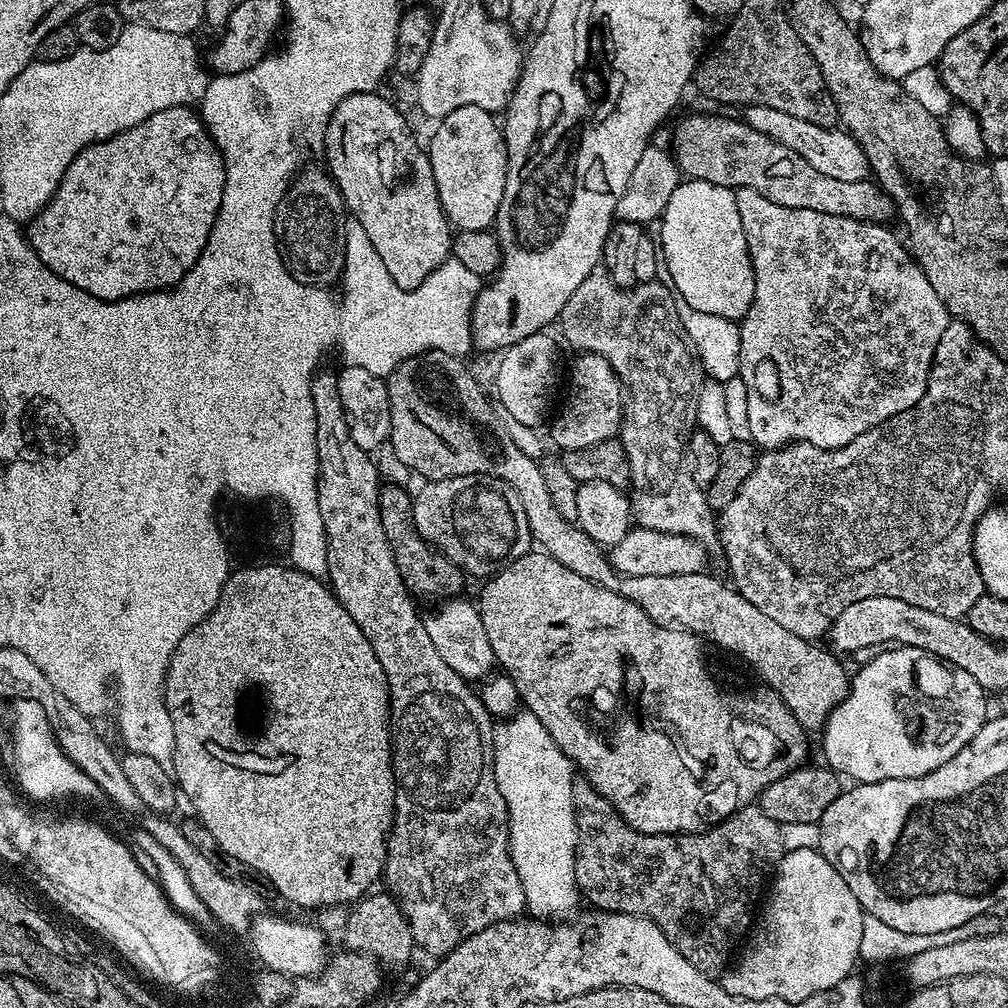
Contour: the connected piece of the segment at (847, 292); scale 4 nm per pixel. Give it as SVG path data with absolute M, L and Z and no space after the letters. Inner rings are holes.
M749 188L735 189L735 194L736 201L738 202L738 214L742 217L742 234L746 234L746 246L748 247L750 258L752 259L752 265L754 266L754 302L750 302L750 310L738 324L741 336L739 375L746 384L747 417L750 418L752 443L764 450L783 448L786 444L794 443L813 444L819 448L841 448L850 442L854 442L854 438L858 438L858 434L866 434L866 430L870 430L874 426L878 426L882 422L886 422L890 418L894 418L898 414L902 414L906 410L913 408L922 398L922 394L926 390L928 375L932 372L932 359L938 350L938 338L942 338L942 330L946 330L950 317L946 306L942 302L942 298L938 298L938 294L934 292L934 286L930 286L926 274L910 255L909 249L905 247L903 243L900 245L899 242L896 241L895 234L887 232L889 229L882 224L869 224L865 221L855 220L854 218L848 218L846 216L831 216L830 214L822 214L818 210L794 210L790 206L778 206L774 202L770 202L770 198L762 198L762 194L758 194L758 190L750 190ZM843 256L853 256L852 264L856 267L853 272L848 268L839 268L839 266L836 265L836 260L842 259ZM863 259L869 260L869 262L872 263L868 269L860 268L864 264Z

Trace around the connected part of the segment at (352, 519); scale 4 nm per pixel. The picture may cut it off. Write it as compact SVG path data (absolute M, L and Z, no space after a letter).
M317 371L312 378L312 397L314 398L314 414L316 415L316 453L318 454L318 474L316 475L316 489L318 490L318 511L322 514L322 526L326 530L328 543L328 575L327 583L332 592L342 602L346 614L358 622L358 630L366 634L370 646L374 646L374 654L378 654L378 662L382 662L382 670L386 670L388 683L388 705L392 711L392 773L396 779L396 809L392 819L392 831L388 834L388 857L384 863L382 873L383 883L388 883L391 895L400 901L400 909L408 920L413 945L424 952L429 952L432 958L444 956L450 950L458 947L470 934L482 930L491 924L503 920L515 920L523 917L526 912L526 894L522 890L522 882L518 878L518 870L514 870L514 862L510 854L510 830L508 829L508 807L506 798L498 790L498 782L492 765L492 734L494 718L486 710L475 691L471 692L469 681L463 680L434 650L434 642L430 642L430 634L426 634L421 613L416 613L417 601L407 586L402 582L400 571L396 565L394 554L390 550L390 542L386 542L386 534L382 530L380 517L380 490L382 481L376 473L373 457L361 450L350 438L350 430L346 426L346 418L342 410L342 398L338 398L337 373Z

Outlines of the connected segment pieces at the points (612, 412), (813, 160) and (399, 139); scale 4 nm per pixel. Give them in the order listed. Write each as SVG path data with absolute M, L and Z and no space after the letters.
M581 352L575 358L572 373L568 376L564 405L556 417L551 417L552 440L560 450L582 450L586 446L613 439L619 433L620 421L624 418L626 393L610 362L593 352Z
M747 105L743 109L742 119L745 124L754 126L760 134L774 138L774 142L782 142L782 146L790 146L794 154L802 154L814 170L827 174L829 178L839 178L841 182L858 182L870 176L868 159L862 146L843 127L823 128L814 126L814 122L806 122L806 118L794 118L794 114L786 114L782 110L773 110L770 106Z
M359 92L358 94L350 94L350 98L342 98L342 102L338 102L334 114L330 114L330 122L324 127L322 157L324 156L325 162L328 163L328 165L326 165L326 171L328 175L332 177L332 181L335 182L338 191L342 194L344 207L350 213L351 219L355 221L355 223L360 224L362 230L366 230L370 242L374 245L374 250L377 251L383 266L386 267L386 271L390 274L395 284L403 290L410 290L420 285L435 268L440 267L451 255L453 238L452 226L441 208L429 153L423 148L423 145L421 148L418 144L403 114L390 101L380 95L381 93L378 92Z

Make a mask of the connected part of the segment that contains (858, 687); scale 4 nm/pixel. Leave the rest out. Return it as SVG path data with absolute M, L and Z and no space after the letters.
M892 646L873 656L876 657L854 672L846 698L829 714L822 729L827 767L841 777L849 776L849 781L869 784L930 774L930 770L938 770L942 762L950 762L950 758L954 758L954 754L958 754L989 719L984 688L962 669L951 667L917 648Z

